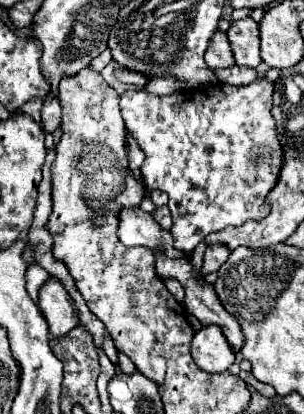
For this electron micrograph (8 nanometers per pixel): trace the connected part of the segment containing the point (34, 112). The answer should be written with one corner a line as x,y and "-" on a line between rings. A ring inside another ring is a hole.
33,98
33,100
29,100
29,102
25,102
21,106
21,112
29,114
41,126
41,108
43,108
43,100
41,98

